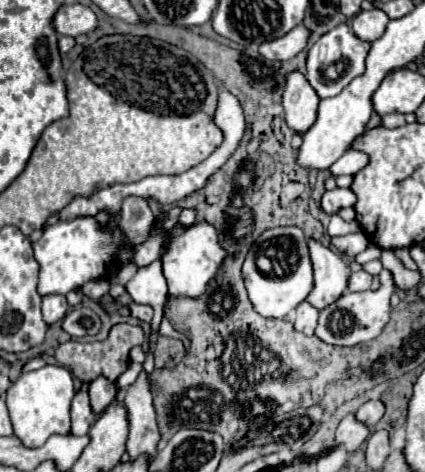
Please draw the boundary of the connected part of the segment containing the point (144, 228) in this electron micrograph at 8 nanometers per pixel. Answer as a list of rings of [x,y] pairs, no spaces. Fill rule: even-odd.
[[[127,196],[121,204],[121,226],[131,242],[143,242],[151,228],[153,212],[149,200],[141,196]]]

